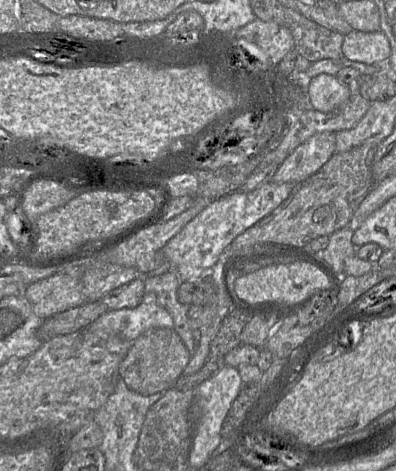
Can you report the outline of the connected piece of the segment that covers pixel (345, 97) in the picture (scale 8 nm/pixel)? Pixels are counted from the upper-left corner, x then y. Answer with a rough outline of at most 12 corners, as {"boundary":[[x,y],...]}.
{"boundary":[[319,74],[308,85],[312,107],[330,113],[353,95],[335,76]]}

